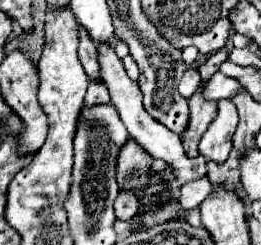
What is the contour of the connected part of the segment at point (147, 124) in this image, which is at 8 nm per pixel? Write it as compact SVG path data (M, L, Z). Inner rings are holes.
M98 47L98 55L100 55L100 79L108 85L110 89L110 101L112 105L118 109L120 113L120 119L122 123L126 125L130 137L152 157L160 157L164 159L166 163L170 163L174 167L174 173L176 177L182 181L182 183L188 183L190 179L198 179L202 175L206 175L206 159L202 155L194 157L194 159L188 159L184 155L184 149L182 149L182 141L176 133L168 131L162 123L158 123L156 119L152 119L146 109L142 107L142 95L140 95L140 89L138 89L138 83L134 83L132 79L128 79L124 67L122 67L122 61L116 57L114 53L114 47Z

